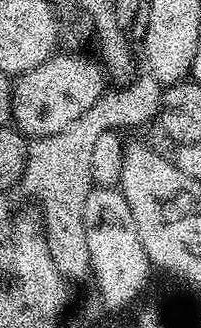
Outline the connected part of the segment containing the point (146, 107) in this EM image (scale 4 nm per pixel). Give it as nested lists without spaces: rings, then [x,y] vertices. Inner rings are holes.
[[[140,73],[140,77],[132,76],[124,89],[104,92],[97,104],[89,107],[89,111],[82,113],[78,119],[73,119],[65,131],[57,131],[57,135],[48,137],[36,137],[27,146],[27,162],[21,185],[31,192],[32,199],[39,204],[43,212],[41,224],[47,234],[47,246],[60,273],[68,278],[74,279],[83,272],[86,274],[91,267],[91,252],[85,239],[85,199],[89,199],[93,188],[91,164],[95,161],[95,148],[99,140],[103,133],[119,129],[122,125],[154,122],[159,112],[164,86],[152,73]]]

